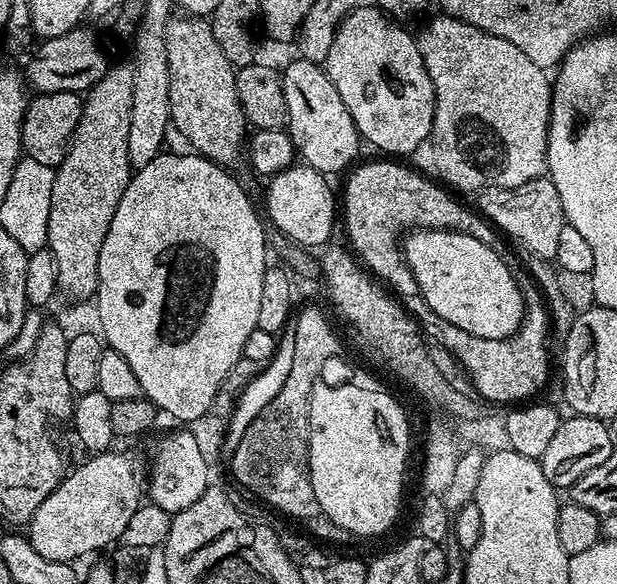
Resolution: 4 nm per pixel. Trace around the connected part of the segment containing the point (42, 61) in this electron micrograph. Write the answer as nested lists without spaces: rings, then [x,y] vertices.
[[[79,25],[60,37],[41,40],[33,48],[30,57],[26,67],[24,66],[24,78],[29,90],[39,95],[65,91],[85,93],[94,87],[96,81],[100,81],[100,77],[104,77],[104,73],[112,66],[111,60],[106,60],[106,51],[102,48],[101,41],[86,25]]]

